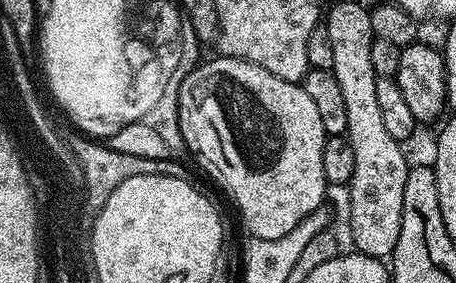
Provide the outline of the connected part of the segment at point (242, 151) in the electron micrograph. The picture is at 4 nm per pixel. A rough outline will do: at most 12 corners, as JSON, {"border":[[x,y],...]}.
{"border":[[219,55],[180,83],[187,152],[248,237],[326,201],[303,84]]}

